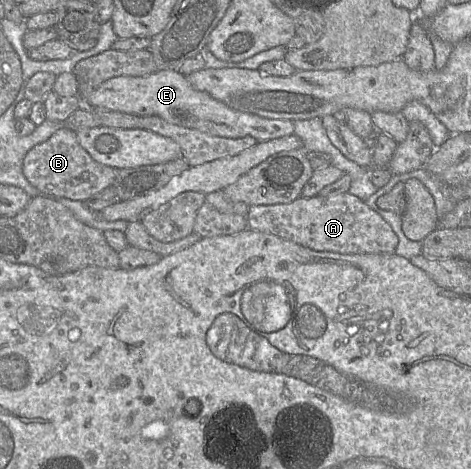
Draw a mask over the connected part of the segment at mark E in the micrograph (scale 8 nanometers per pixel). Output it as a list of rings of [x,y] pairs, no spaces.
[[[158,70],[146,76],[118,76],[103,82],[87,99],[90,108],[105,108],[138,116],[159,116],[167,122],[226,138],[254,137],[258,142],[294,133],[293,121],[268,119],[230,108],[209,93],[195,89],[175,70]]]

